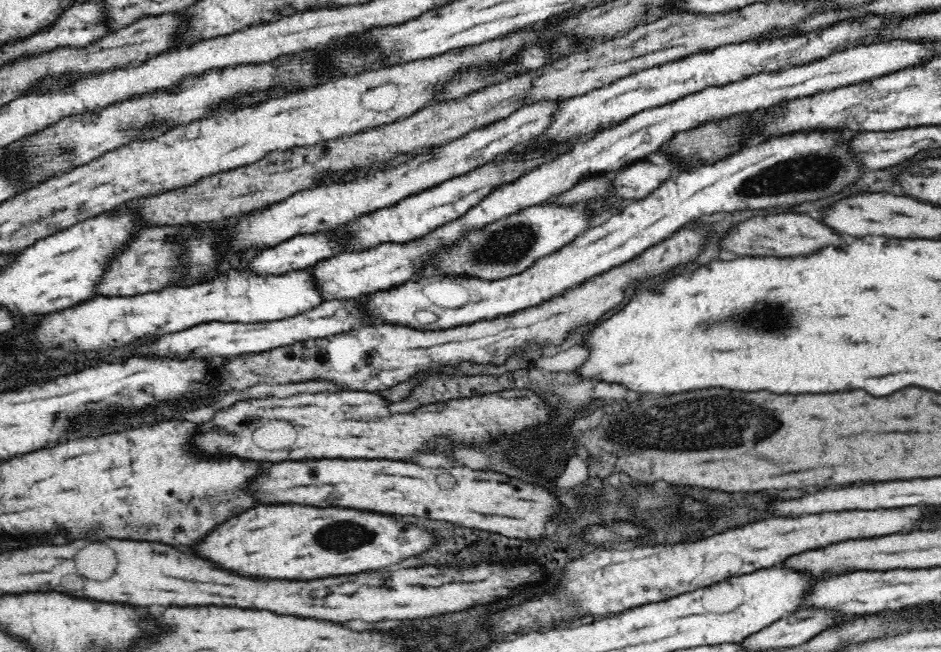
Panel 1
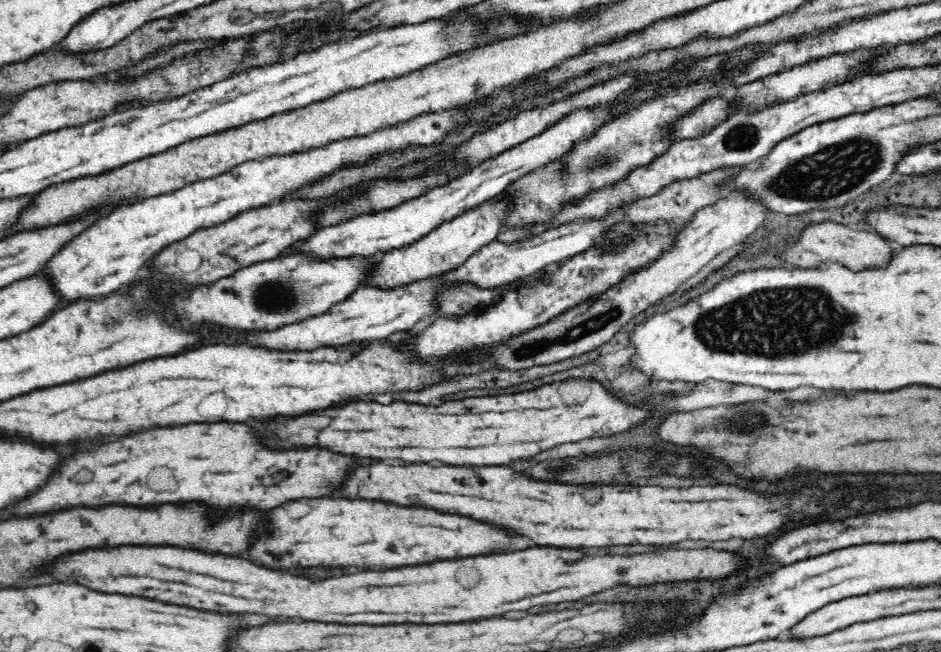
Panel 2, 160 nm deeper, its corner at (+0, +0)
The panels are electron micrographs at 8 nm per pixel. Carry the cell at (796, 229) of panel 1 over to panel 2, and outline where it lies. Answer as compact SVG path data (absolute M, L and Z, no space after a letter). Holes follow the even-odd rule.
M824 222L816 226L808 226L798 242L792 242L792 246L784 248L782 258L786 262L792 262L800 268L818 268L820 264L844 264L850 270L866 270L866 268L886 268L890 258L894 256L894 248L880 238L878 234L870 232L852 232L846 226L834 224L834 222Z

